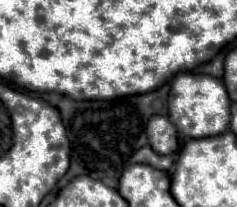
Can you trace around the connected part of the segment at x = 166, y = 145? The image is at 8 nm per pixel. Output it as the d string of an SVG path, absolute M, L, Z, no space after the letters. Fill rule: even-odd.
M162 115L150 117L148 127L146 127L146 133L148 133L150 147L158 155L176 153L176 149L178 149L178 135L176 135L174 125L166 117L162 117Z

